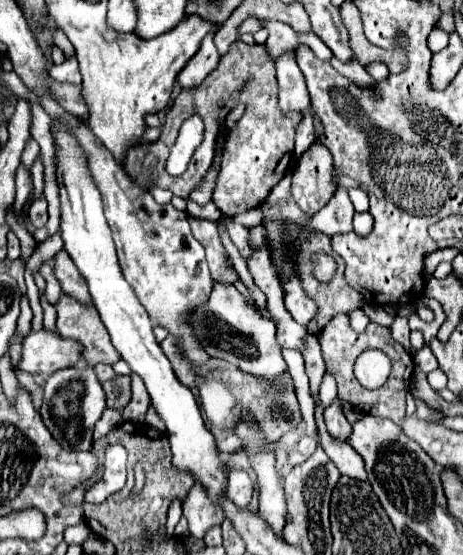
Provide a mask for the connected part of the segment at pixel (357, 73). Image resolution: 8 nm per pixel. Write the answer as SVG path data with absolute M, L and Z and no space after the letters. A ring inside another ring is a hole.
M335 56L330 60L331 65L344 77L356 82L358 86L367 87L376 83L357 60L341 62Z

